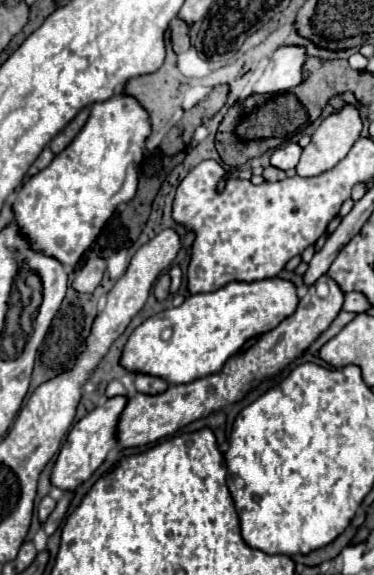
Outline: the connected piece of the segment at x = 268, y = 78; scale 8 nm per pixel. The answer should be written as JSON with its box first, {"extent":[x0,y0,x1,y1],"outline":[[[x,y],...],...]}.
{"extent":[253,47,305,95],"outline":[[[279,47],[263,75],[253,87],[253,95],[279,95],[289,93],[301,83],[301,67],[305,63],[303,47]]]}

